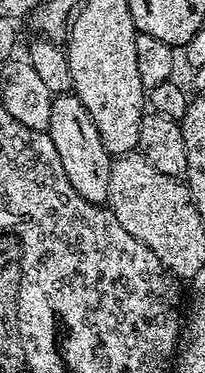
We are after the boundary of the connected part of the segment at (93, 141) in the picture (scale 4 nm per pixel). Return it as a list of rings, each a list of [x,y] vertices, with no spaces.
[[[72,94],[54,95],[48,134],[51,142],[55,142],[59,162],[63,162],[63,171],[67,173],[71,186],[75,186],[87,202],[104,205],[109,199],[107,182],[111,182],[113,160],[103,146],[103,138],[99,138],[99,130],[95,130],[95,122],[91,122],[91,114],[87,114],[87,106]]]

